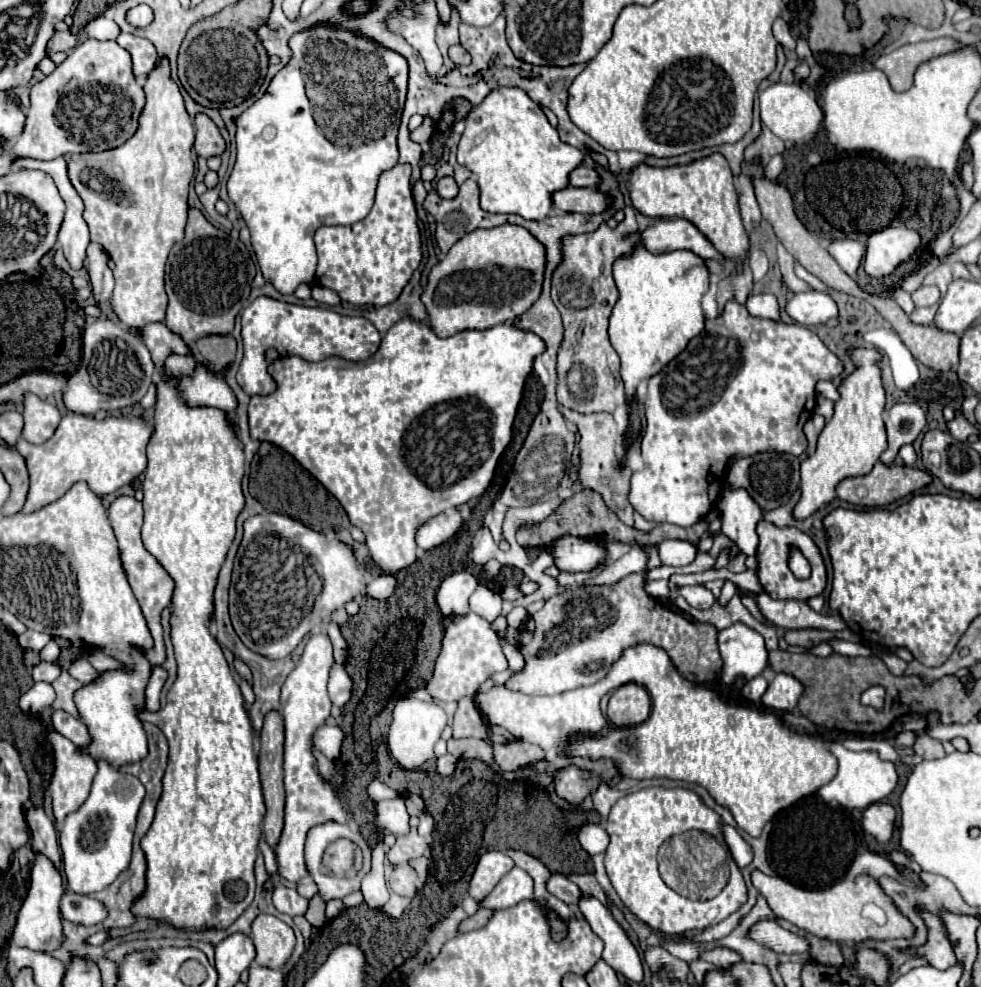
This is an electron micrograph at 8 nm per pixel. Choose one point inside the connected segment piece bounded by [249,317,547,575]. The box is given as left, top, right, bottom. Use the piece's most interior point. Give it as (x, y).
(380, 434)

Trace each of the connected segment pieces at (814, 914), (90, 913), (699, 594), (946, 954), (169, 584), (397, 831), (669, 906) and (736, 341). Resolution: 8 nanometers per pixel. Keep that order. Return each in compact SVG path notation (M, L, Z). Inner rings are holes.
M753 871L751 875L753 885L759 889L759 893L767 899L769 907L779 919L791 921L799 929L813 933L821 939L831 939L831 941L865 941L865 939L911 939L915 935L913 923L895 907L893 899L881 889L879 881L869 877L869 875L857 875L857 877L847 877L839 881L839 887L829 887L825 891L807 891L801 887L791 885L789 881L781 881L781 877L769 877L761 871ZM867 903L875 903L887 913L887 923L885 925L875 925L869 919L863 919L861 911Z
M65 893L61 899L61 911L65 919L73 923L83 923L83 925L97 925L107 917L105 907L87 895L77 895L77 893Z
M705 585L679 587L677 593L679 593L681 597L685 597L685 601L687 601L691 607L697 607L697 609L709 609L709 607L715 603L713 593L711 593Z
M923 913L923 917L929 927L929 941L917 949L917 955L927 957L933 967L939 967L939 969L953 967L957 963L957 957L949 943L945 923L939 917L933 917L929 913Z
M119 497L115 499L115 503L111 503L109 507L109 515L111 515L111 525L115 529L115 537L119 541L121 547L121 561L127 569L129 575L129 585L143 609L143 615L149 623L151 635L155 639L155 647L149 651L149 661L153 661L155 665L161 665L165 661L165 645L163 645L163 631L159 625L159 613L163 607L171 605L171 595L173 595L173 579L161 569L161 565L157 565L157 559L143 547L141 541L141 525L143 525L143 507L135 497Z
M401 797L377 803L377 823L395 837L409 833L409 813Z
M649 787L637 793L621 797L605 823L609 835L609 847L605 853L605 869L623 905L641 921L651 925L655 931L667 935L679 935L685 931L703 931L711 925L721 923L731 913L735 913L747 901L747 887L741 871L731 861L731 879L725 889L709 901L691 901L681 897L671 887L665 885L657 871L657 849L673 835L689 829L699 829L713 835L725 849L721 817L703 803L703 799L685 787Z
M729 301L717 319L705 321L703 333L693 337L681 355L649 379L647 425L641 439L645 467L631 477L631 505L647 521L679 527L695 525L715 507L729 457L747 457L761 451L801 455L807 449L803 425L815 409L815 385L823 379L833 381L841 373L839 357L807 327L751 317L743 305Z

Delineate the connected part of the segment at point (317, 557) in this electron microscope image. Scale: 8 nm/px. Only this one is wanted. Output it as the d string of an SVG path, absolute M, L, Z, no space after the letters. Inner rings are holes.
M277 513L255 515L245 521L229 589L229 615L235 633L253 653L283 659L327 615L363 591L363 571L351 547L339 539L327 539L323 533ZM277 559L285 559L279 571Z

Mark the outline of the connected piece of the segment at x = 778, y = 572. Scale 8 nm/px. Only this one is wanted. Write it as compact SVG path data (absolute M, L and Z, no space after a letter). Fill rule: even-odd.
M761 521L757 525L757 535L759 535L759 549L757 549L757 559L759 559L759 579L761 579L761 585L765 587L765 593L769 593L773 599L799 599L799 601L807 601L811 597L817 597L823 593L825 585L827 585L827 569L825 569L825 563L823 563L823 557L817 549L817 545L813 543L813 539L799 531L797 527L775 527L767 521ZM789 545L797 545L807 561L811 563L811 577L801 581L801 579L795 579L791 569L789 569Z

